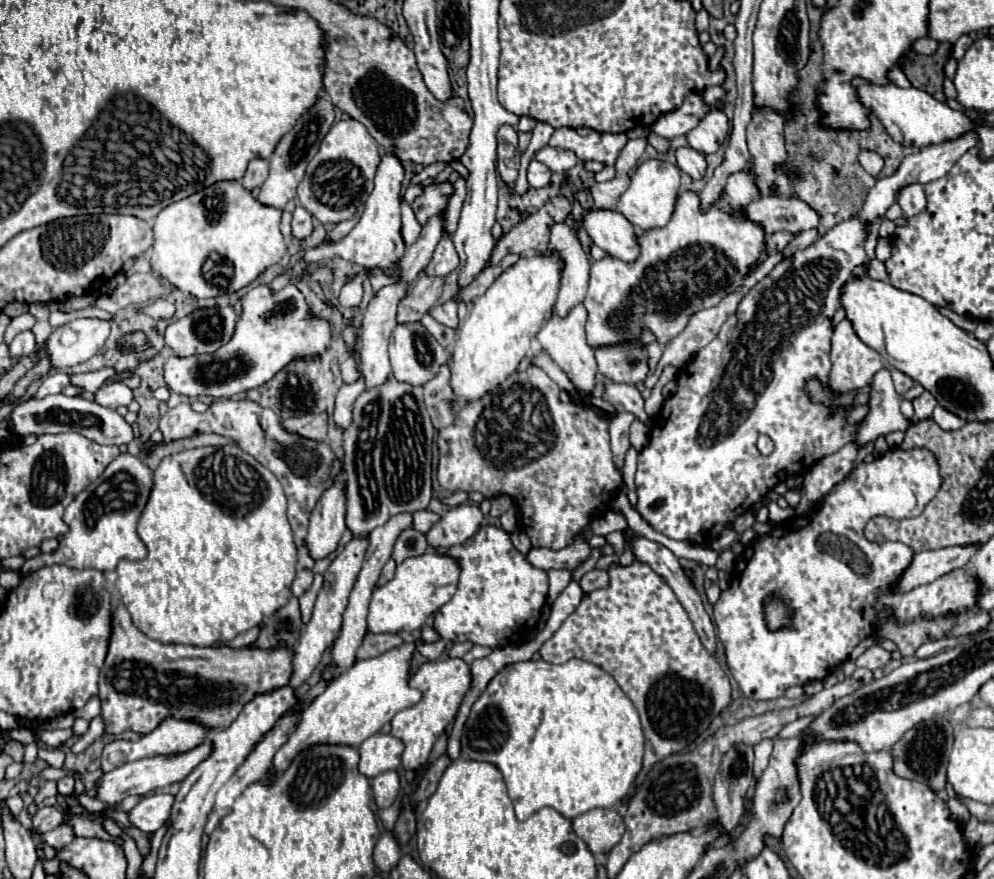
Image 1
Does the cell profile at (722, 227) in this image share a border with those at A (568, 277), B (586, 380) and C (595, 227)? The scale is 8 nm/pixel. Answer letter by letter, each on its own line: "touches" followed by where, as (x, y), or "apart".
A: touches (588, 281)
B: touches (585, 325)
C: touches (635, 259)

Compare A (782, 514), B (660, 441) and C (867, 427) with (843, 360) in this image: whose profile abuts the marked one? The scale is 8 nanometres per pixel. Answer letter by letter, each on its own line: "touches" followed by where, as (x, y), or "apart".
A: apart
B: touches (829, 359)
C: touches (875, 373)

